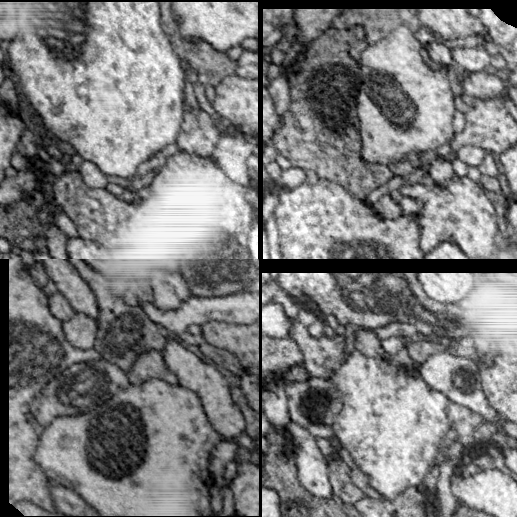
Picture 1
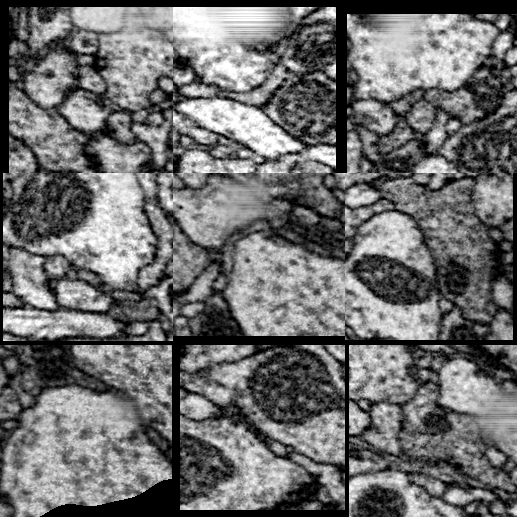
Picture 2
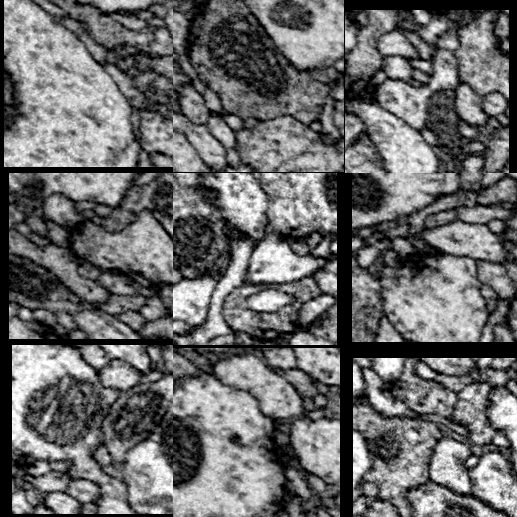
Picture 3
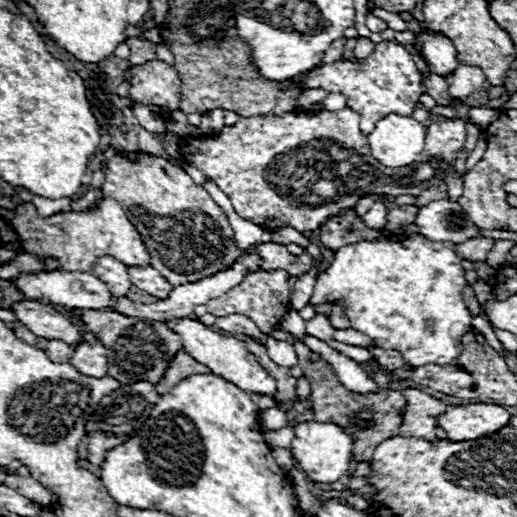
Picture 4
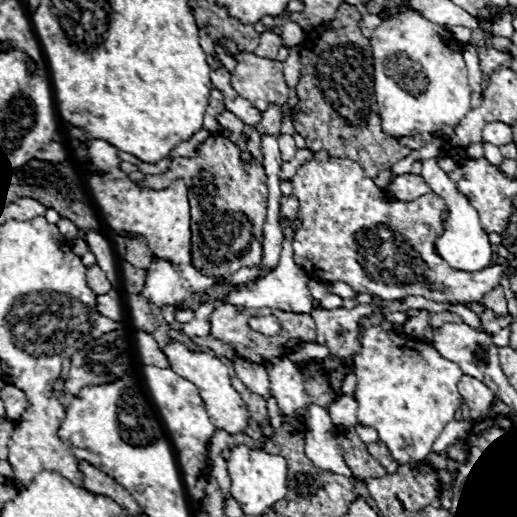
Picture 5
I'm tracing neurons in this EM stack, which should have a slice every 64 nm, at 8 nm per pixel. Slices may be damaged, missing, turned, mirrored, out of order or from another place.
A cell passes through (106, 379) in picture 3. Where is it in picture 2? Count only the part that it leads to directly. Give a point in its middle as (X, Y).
(29, 284)

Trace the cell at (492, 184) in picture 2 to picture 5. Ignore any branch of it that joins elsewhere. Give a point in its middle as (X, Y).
(261, 82)

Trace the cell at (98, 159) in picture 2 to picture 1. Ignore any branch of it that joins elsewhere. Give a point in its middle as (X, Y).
(490, 126)

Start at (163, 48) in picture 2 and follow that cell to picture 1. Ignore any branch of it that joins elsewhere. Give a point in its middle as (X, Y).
(457, 211)

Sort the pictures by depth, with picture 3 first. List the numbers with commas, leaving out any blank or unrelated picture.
3, 5, 1, 4, 2

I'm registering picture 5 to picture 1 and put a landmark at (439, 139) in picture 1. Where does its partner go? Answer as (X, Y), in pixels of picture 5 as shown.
(458, 117)

